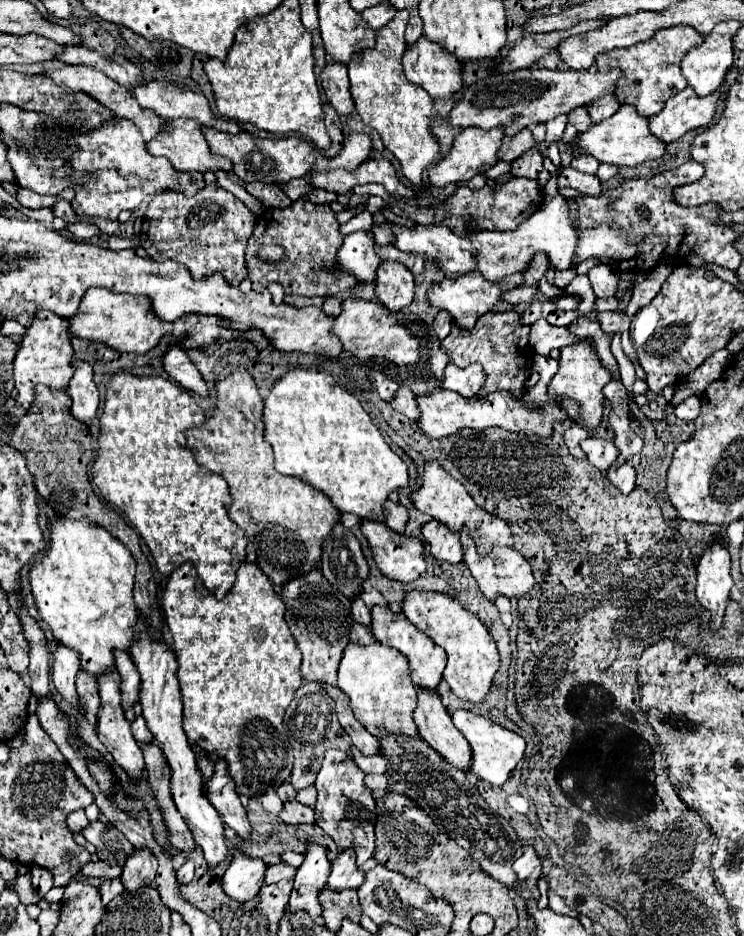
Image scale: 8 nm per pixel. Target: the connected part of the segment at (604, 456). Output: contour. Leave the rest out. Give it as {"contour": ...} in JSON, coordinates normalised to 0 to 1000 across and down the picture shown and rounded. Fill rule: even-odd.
{"contour":[[[788,468],[782,474],[782,481],[790,489],[790,494],[796,494],[806,504],[815,504],[831,489],[831,481],[825,476],[825,472],[809,470],[809,468]]]}

